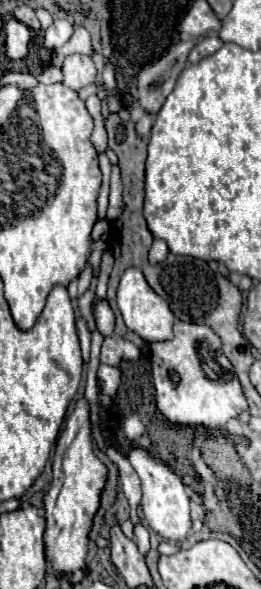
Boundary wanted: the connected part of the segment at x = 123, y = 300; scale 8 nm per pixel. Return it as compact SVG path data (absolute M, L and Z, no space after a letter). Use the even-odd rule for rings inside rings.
M128 268L118 286L118 308L124 316L126 326L138 334L146 342L162 342L162 340L172 340L172 324L174 324L174 314L168 306L168 302L158 296L146 282L144 274L140 268Z

